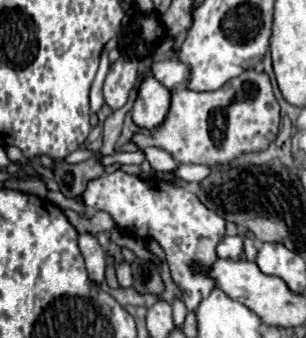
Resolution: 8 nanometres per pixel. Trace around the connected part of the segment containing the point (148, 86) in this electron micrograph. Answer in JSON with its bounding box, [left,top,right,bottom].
[132,78,170,130]

